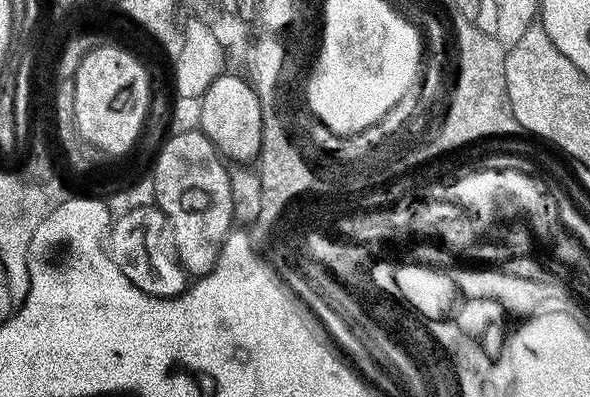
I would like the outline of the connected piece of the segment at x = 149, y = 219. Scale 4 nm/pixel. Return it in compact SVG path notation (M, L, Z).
M153 203L130 210L125 216L115 217L106 236L108 255L118 270L122 270L122 274L126 274L126 278L130 278L138 290L151 296L181 296L190 284L188 273L176 259L174 240L169 228L164 211Z

